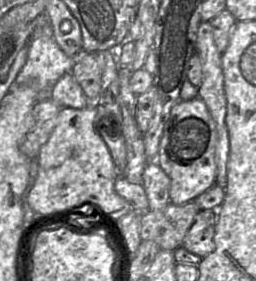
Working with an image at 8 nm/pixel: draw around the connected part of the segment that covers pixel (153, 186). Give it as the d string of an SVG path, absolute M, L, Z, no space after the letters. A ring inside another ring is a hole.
M149 160L142 176L142 186L149 201L149 210L163 209L170 203L170 178L156 160Z

